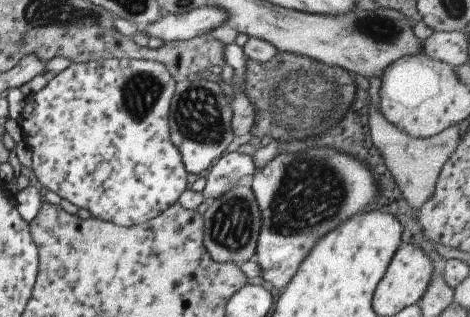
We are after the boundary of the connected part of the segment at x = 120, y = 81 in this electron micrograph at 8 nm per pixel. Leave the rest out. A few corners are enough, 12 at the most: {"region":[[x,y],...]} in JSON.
{"region":[[70,62],[16,120],[47,190],[120,227],[185,192],[174,78]]}

